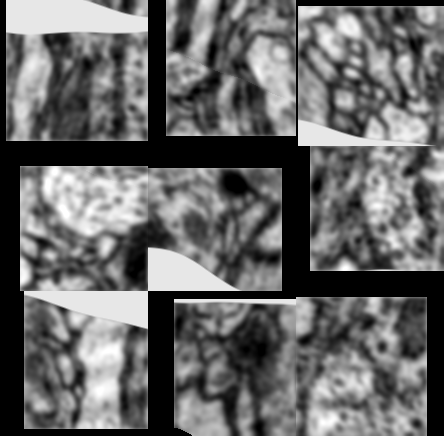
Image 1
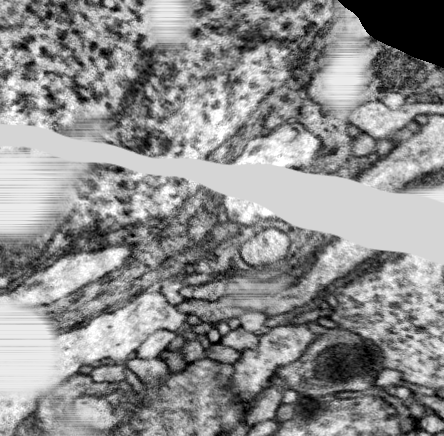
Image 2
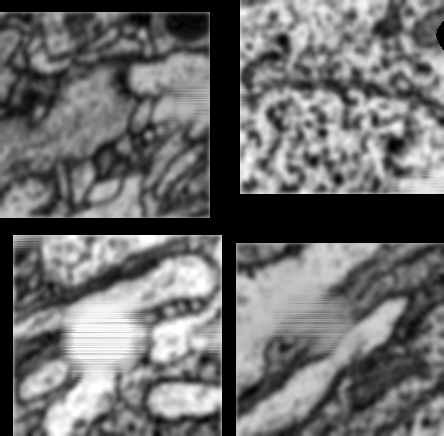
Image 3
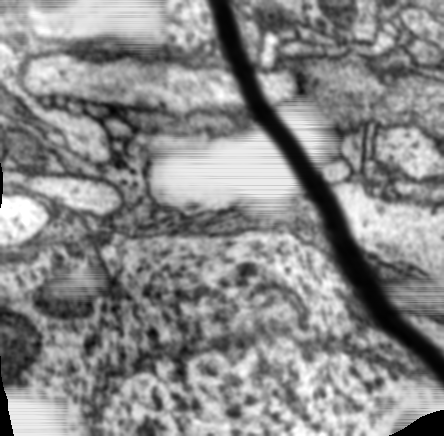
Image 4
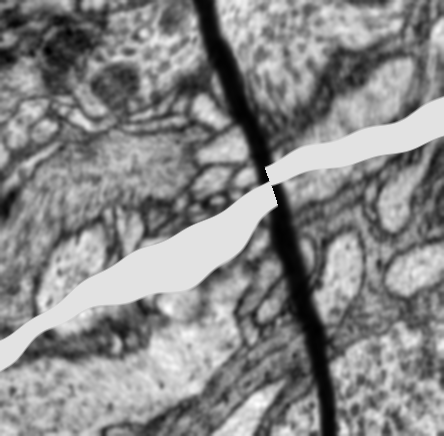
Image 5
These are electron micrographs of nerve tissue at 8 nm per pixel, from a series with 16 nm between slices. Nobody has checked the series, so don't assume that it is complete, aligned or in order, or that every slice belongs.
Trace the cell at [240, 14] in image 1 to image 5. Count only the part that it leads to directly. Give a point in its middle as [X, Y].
[371, 193]

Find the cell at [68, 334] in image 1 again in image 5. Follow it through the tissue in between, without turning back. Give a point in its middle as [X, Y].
[130, 230]

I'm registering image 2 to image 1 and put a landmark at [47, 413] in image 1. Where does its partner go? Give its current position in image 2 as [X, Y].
[76, 408]

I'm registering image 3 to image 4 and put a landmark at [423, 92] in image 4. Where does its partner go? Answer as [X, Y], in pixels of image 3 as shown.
[5, 140]

